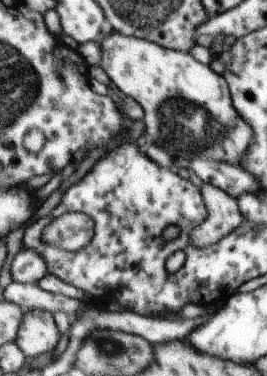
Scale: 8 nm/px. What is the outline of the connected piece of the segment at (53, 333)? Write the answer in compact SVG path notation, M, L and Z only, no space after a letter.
M29 310L21 322L16 344L28 360L57 348L61 332L53 314L45 310Z

